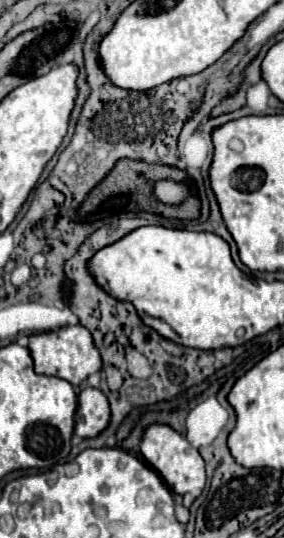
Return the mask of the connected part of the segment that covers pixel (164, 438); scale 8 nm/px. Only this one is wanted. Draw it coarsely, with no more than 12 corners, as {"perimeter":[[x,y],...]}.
{"perimeter":[[165,424],[145,430],[141,456],[189,508],[205,462]]}

